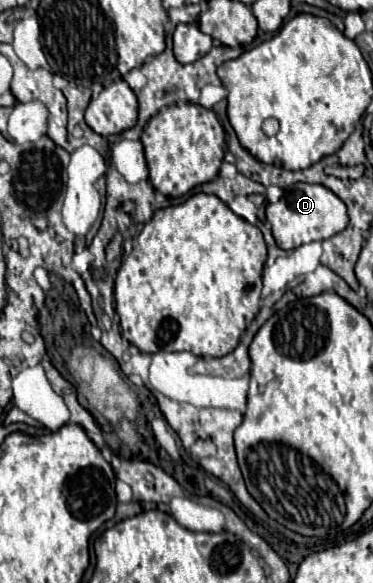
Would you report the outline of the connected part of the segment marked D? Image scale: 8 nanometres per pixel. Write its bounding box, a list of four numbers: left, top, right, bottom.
[266,184,348,250]

